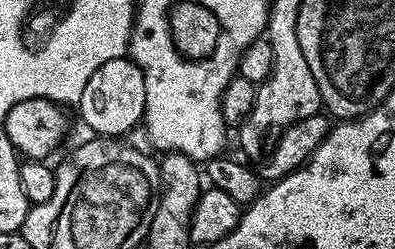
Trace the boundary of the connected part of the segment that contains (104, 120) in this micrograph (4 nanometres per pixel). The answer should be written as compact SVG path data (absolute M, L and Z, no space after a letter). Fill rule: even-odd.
M129 57L113 58L89 77L82 90L77 111L82 121L100 138L120 138L130 134L141 122L145 107L144 74Z

